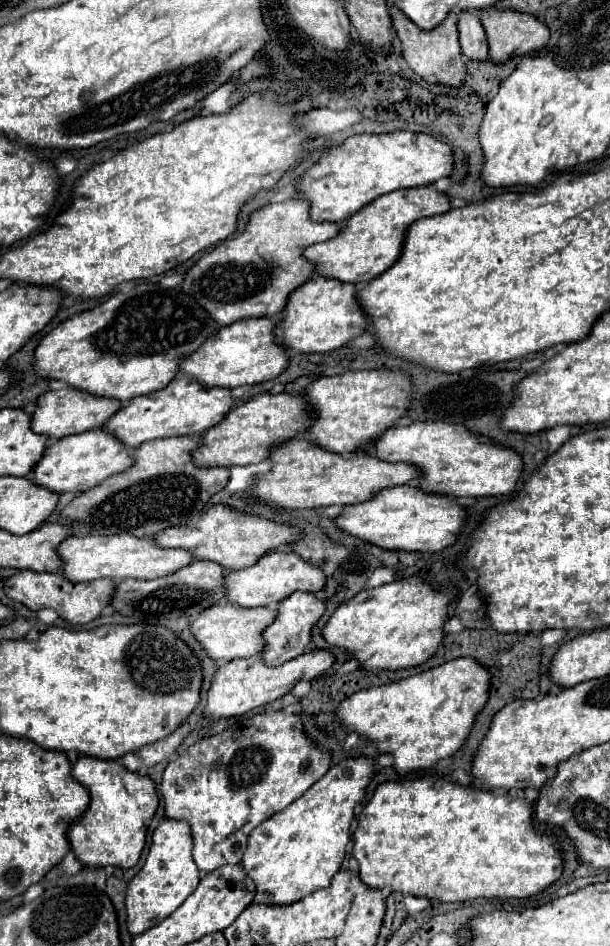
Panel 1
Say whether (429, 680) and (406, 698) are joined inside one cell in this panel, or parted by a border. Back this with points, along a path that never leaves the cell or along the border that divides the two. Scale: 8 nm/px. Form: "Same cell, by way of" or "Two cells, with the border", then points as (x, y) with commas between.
Same cell, by way of (420, 694)

